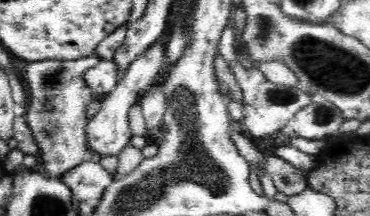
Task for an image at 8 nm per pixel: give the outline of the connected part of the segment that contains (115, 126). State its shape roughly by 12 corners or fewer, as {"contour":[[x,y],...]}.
{"contour":[[159,38],[127,67],[86,124],[87,144],[117,156],[129,111],[166,67]]}

